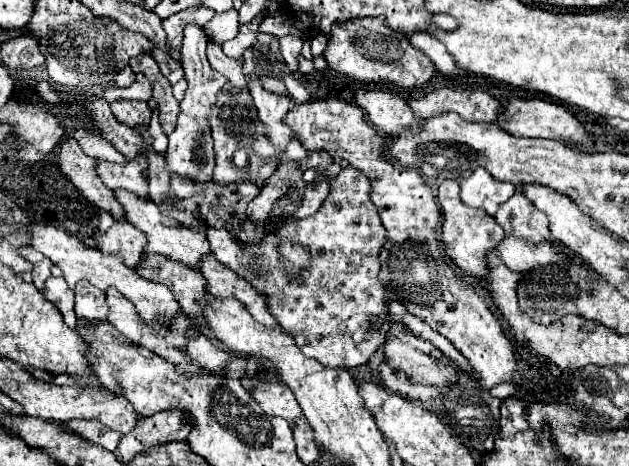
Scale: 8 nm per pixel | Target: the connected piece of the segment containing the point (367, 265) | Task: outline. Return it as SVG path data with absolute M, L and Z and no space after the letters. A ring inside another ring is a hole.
M351 166L329 180L329 198L321 204L321 210L309 218L289 216L281 221L275 234L265 238L259 246L245 244L247 252L241 252L241 244L231 238L225 228L207 228L207 238L213 256L227 268L243 274L257 290L267 294L269 310L279 320L281 328L293 336L297 346L309 358L319 360L333 368L355 368L367 364L369 358L383 346L389 332L389 308L387 290L379 280L379 252L387 240L385 228L373 206L369 192L371 184L365 174ZM279 238L291 238L307 246L311 254L309 268L301 274L301 280L289 282L281 268L281 256L277 246ZM253 258L263 262L263 274L257 276L247 270ZM373 320L385 320L381 328L373 328Z

